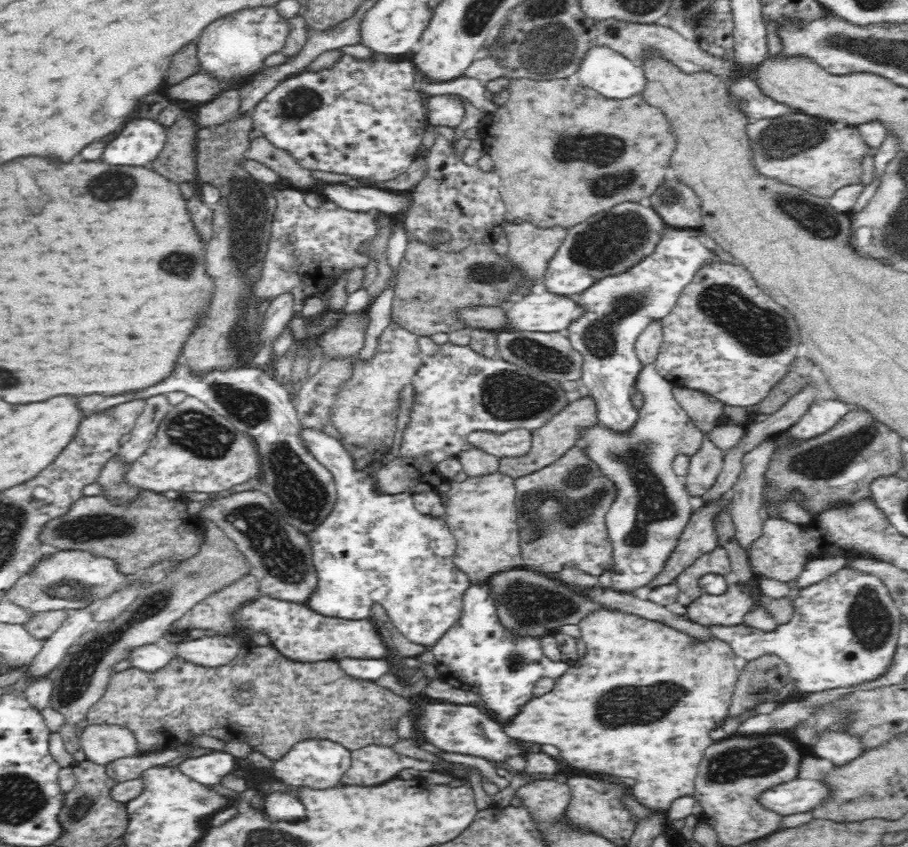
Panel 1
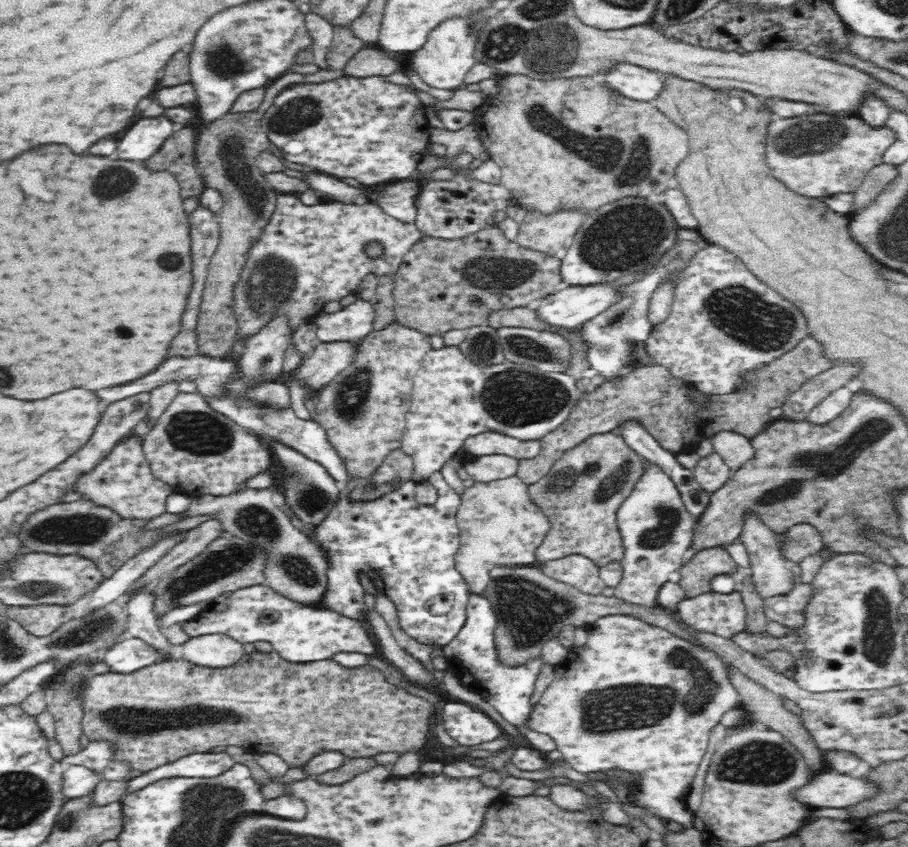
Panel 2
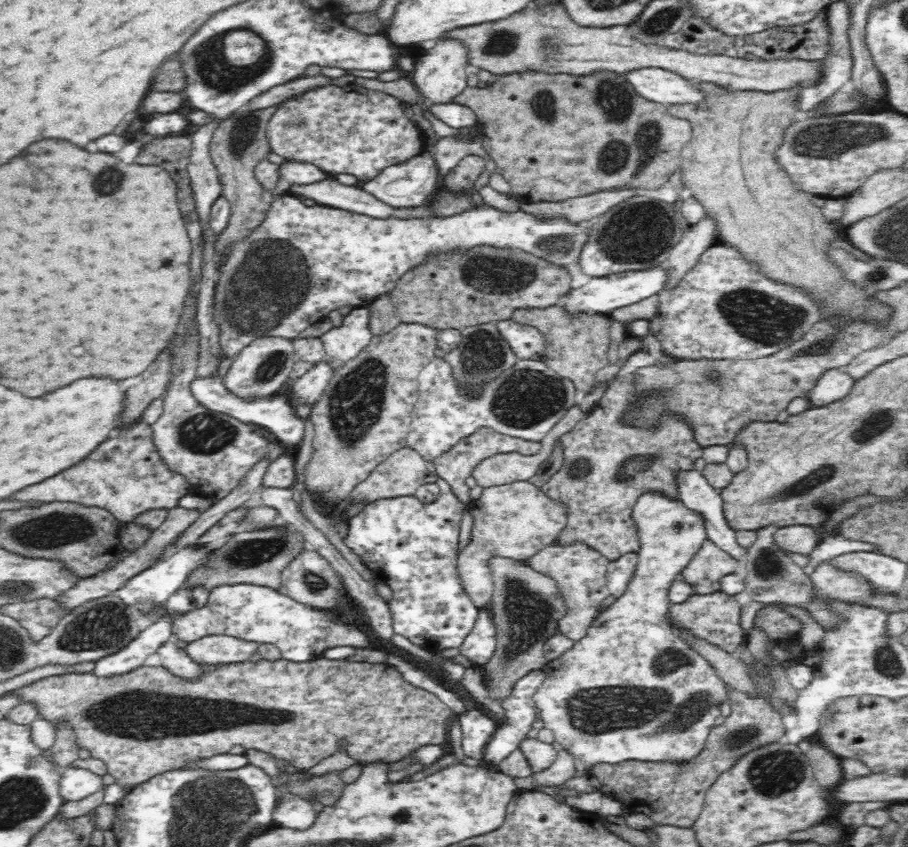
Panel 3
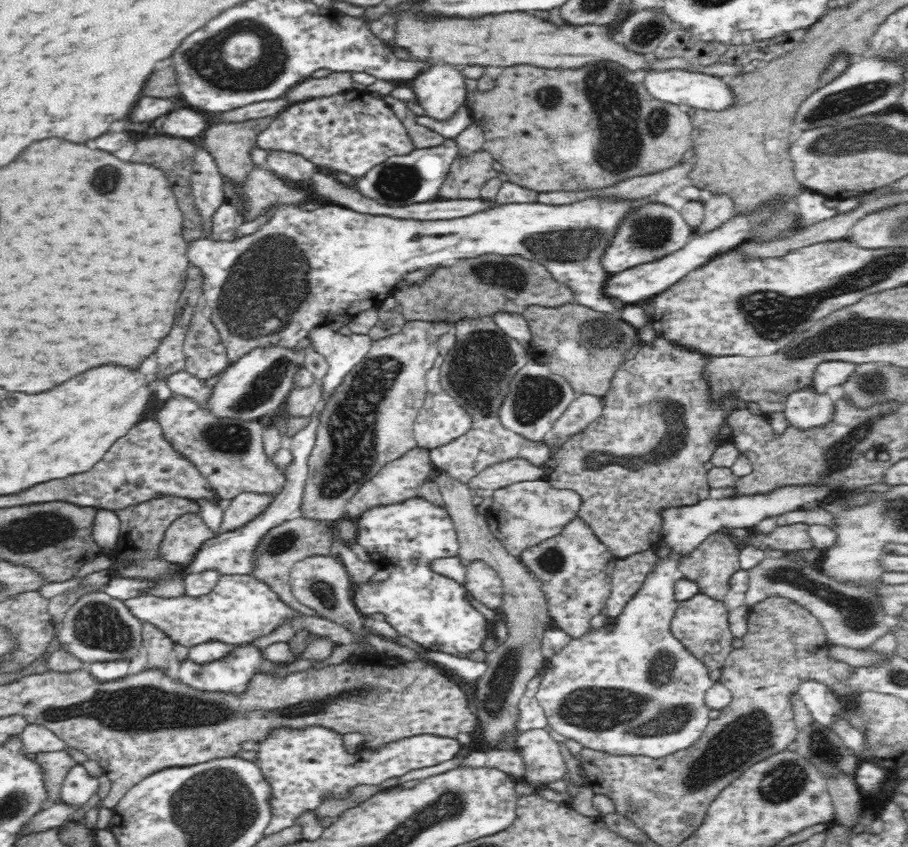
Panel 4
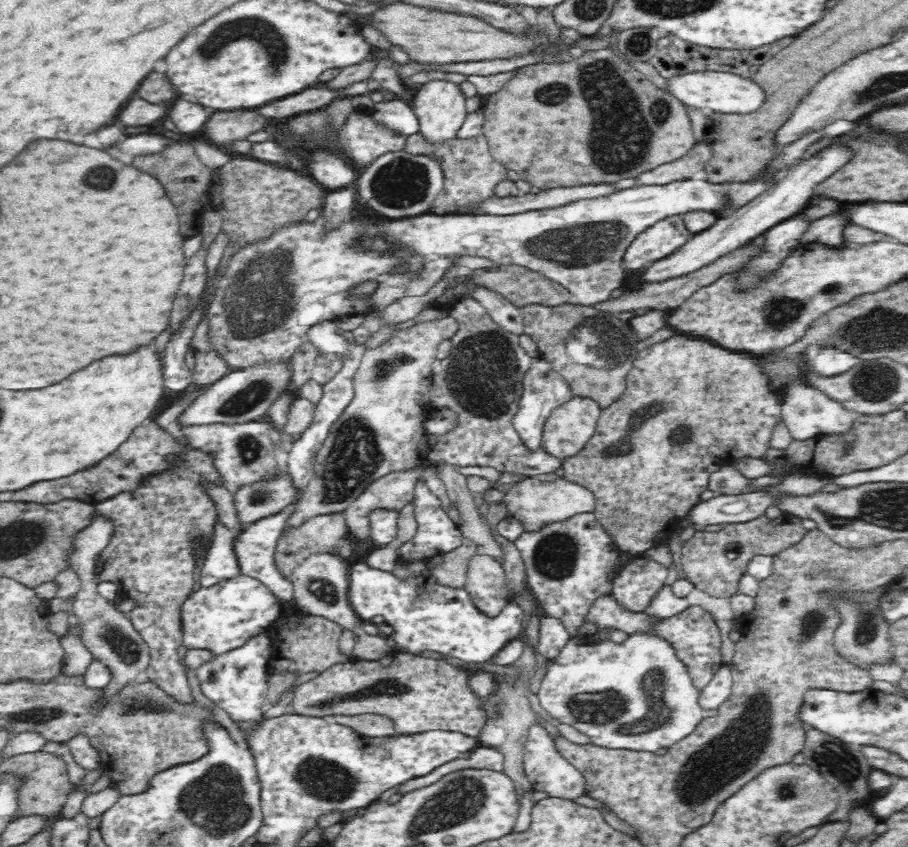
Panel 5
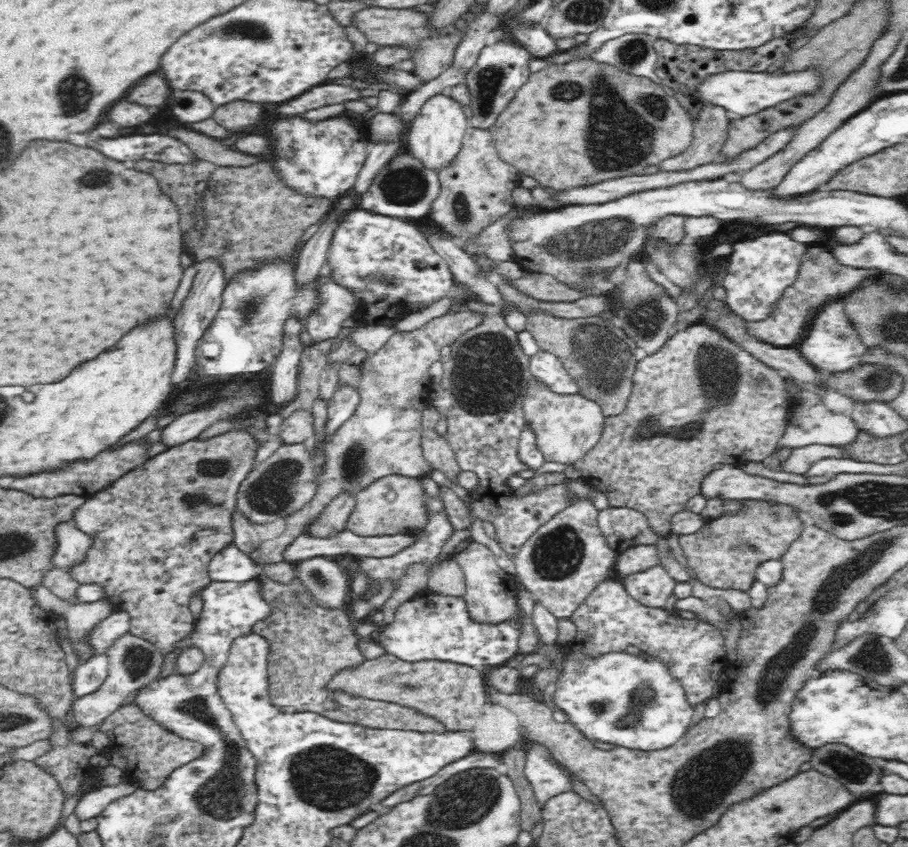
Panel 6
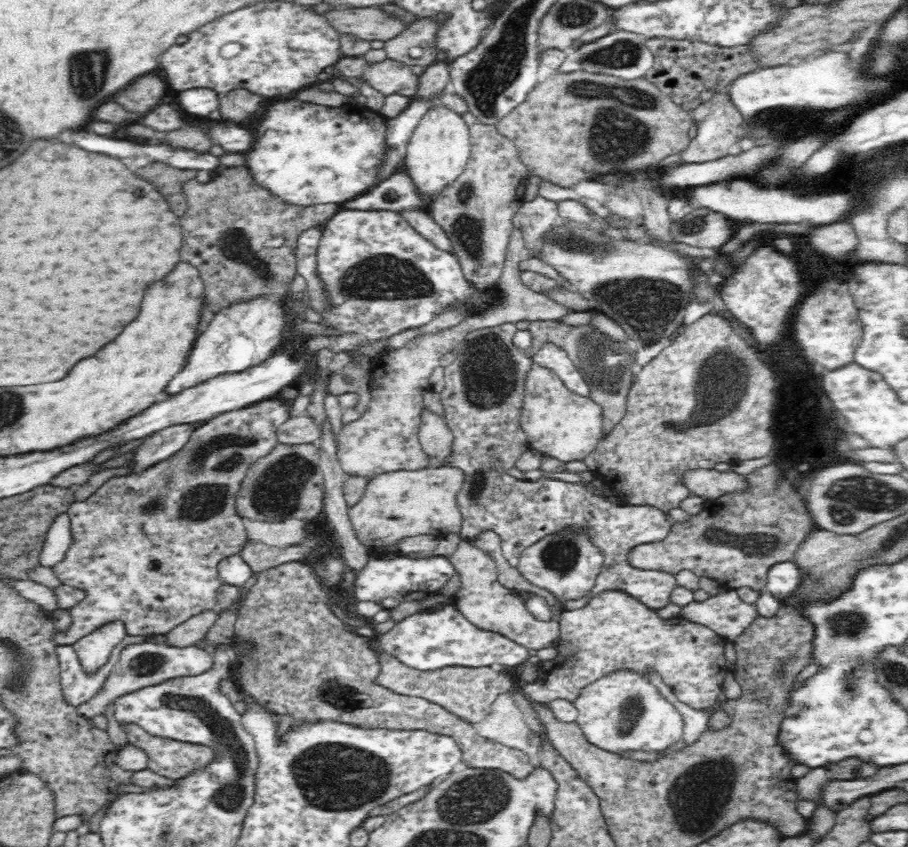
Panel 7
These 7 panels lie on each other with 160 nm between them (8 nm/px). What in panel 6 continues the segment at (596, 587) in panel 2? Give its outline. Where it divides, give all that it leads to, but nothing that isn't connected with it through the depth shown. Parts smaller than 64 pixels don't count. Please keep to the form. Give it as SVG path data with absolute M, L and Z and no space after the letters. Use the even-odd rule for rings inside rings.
M591 498L567 506L529 536L512 558L518 582L558 618L568 618L604 580L611 577L615 550L607 545L597 523L599 510Z

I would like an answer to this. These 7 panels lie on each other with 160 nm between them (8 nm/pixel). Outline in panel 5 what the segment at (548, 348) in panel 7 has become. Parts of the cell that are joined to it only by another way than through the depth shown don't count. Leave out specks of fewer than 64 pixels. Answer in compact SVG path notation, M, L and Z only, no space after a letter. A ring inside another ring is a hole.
M534 358L530 368L524 373L522 382L522 392L520 400L517 402L517 412L512 418L512 423L524 445L535 449L541 446L544 428L551 413L560 406L567 404L574 395L565 378L553 369L546 359Z

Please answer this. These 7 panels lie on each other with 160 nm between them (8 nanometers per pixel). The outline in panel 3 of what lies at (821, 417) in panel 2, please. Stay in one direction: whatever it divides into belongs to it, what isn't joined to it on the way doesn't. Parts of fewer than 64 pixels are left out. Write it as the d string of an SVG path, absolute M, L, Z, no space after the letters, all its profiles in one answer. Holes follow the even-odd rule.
M832 368L820 376L816 386L806 393L804 398L810 402L812 408L823 408L840 402L848 396L854 383L855 380L852 380L839 368Z

